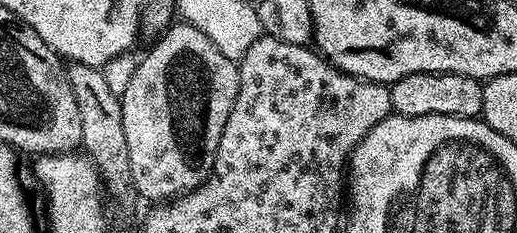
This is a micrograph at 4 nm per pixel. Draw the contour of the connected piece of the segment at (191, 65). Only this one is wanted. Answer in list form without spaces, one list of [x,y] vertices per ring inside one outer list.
[[[174,21],[150,46],[153,47],[146,52],[145,59],[134,65],[127,88],[119,97],[123,136],[127,136],[127,156],[131,156],[133,187],[142,199],[150,198],[150,203],[160,204],[180,198],[209,179],[227,116],[235,104],[239,76],[238,63],[223,56],[223,52],[219,52],[219,48],[190,22]]]

